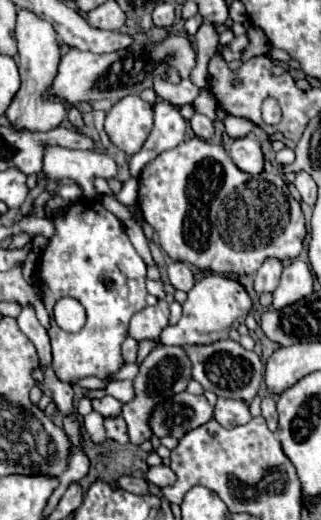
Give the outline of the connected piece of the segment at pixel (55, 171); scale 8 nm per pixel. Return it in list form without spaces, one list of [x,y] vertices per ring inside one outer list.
[[[44,146],[44,174],[50,180],[74,180],[84,196],[88,198],[88,188],[94,188],[96,178],[114,178],[118,168],[116,162],[94,150],[68,150],[62,146]]]

